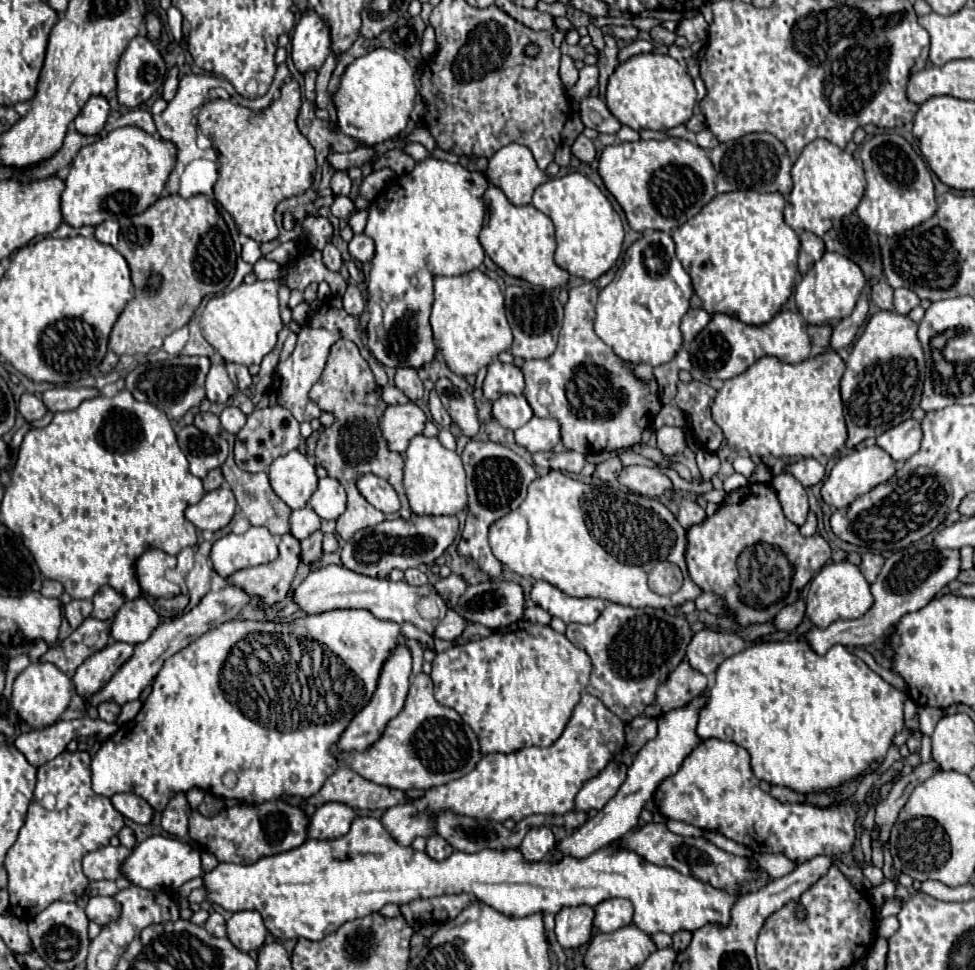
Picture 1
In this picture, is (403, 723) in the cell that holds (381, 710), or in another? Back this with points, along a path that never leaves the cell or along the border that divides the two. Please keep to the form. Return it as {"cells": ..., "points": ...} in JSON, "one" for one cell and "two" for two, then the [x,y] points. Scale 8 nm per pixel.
{"cells":"two","points":[[334,748],[340,752],[366,752],[370,746],[373,746],[384,734],[390,720],[398,716],[402,708],[404,708],[412,676]]}

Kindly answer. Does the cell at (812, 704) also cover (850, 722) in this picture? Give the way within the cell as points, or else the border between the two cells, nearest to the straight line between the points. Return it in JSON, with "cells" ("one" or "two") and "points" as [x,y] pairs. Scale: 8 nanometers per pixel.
{"cells":"one","points":[[843,721]]}

